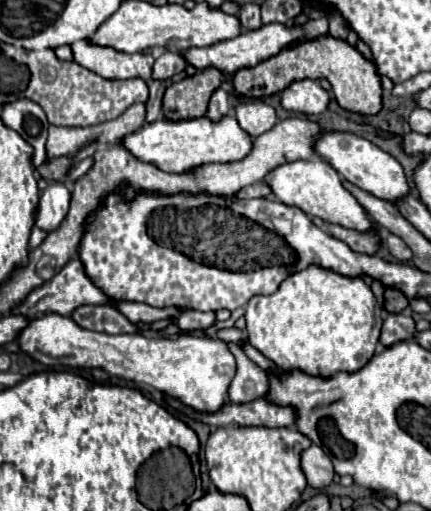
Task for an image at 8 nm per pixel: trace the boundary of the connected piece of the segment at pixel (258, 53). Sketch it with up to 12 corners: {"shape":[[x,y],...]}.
{"shape":[[327,18],[265,24],[183,52],[199,70],[253,68],[283,48],[327,34]]}

